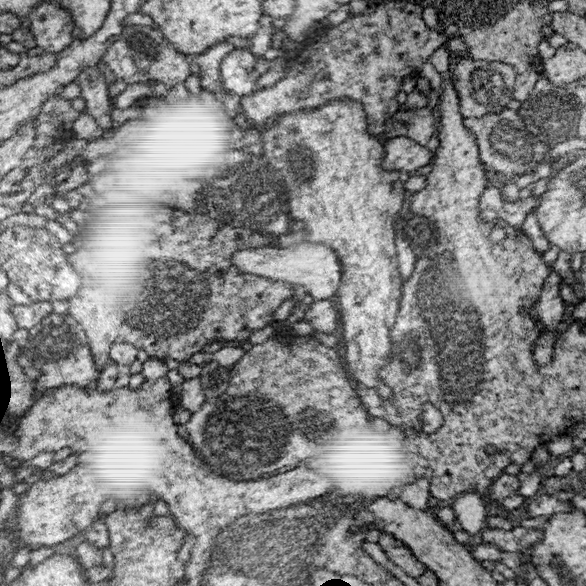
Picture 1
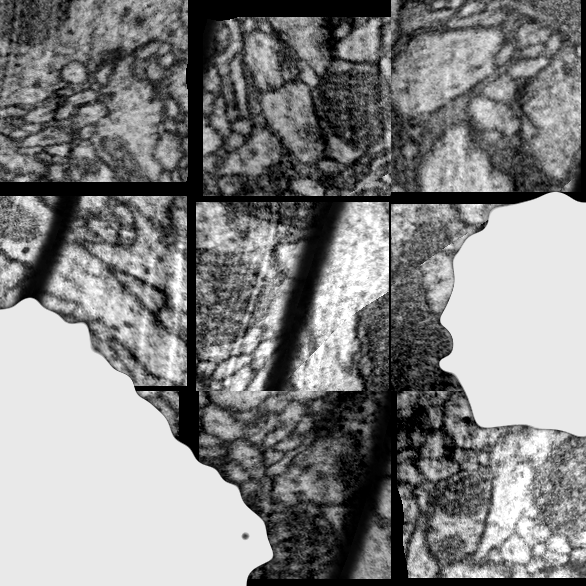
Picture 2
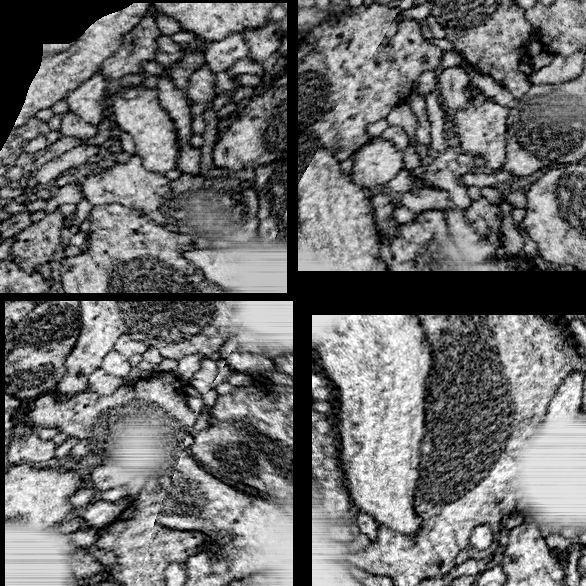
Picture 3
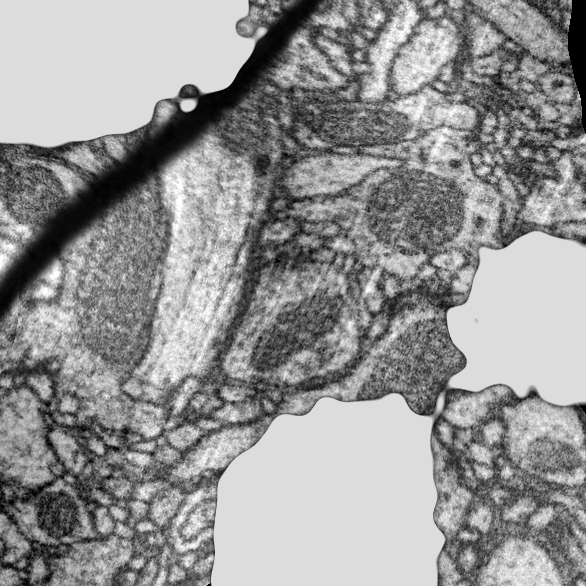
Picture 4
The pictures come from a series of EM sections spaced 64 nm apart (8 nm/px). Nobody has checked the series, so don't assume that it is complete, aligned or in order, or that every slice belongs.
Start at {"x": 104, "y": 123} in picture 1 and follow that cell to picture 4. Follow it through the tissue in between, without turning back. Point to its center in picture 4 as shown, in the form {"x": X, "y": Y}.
{"x": 483, "y": 39}

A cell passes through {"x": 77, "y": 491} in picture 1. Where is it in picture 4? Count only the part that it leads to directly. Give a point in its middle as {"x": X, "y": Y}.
{"x": 546, "y": 434}

